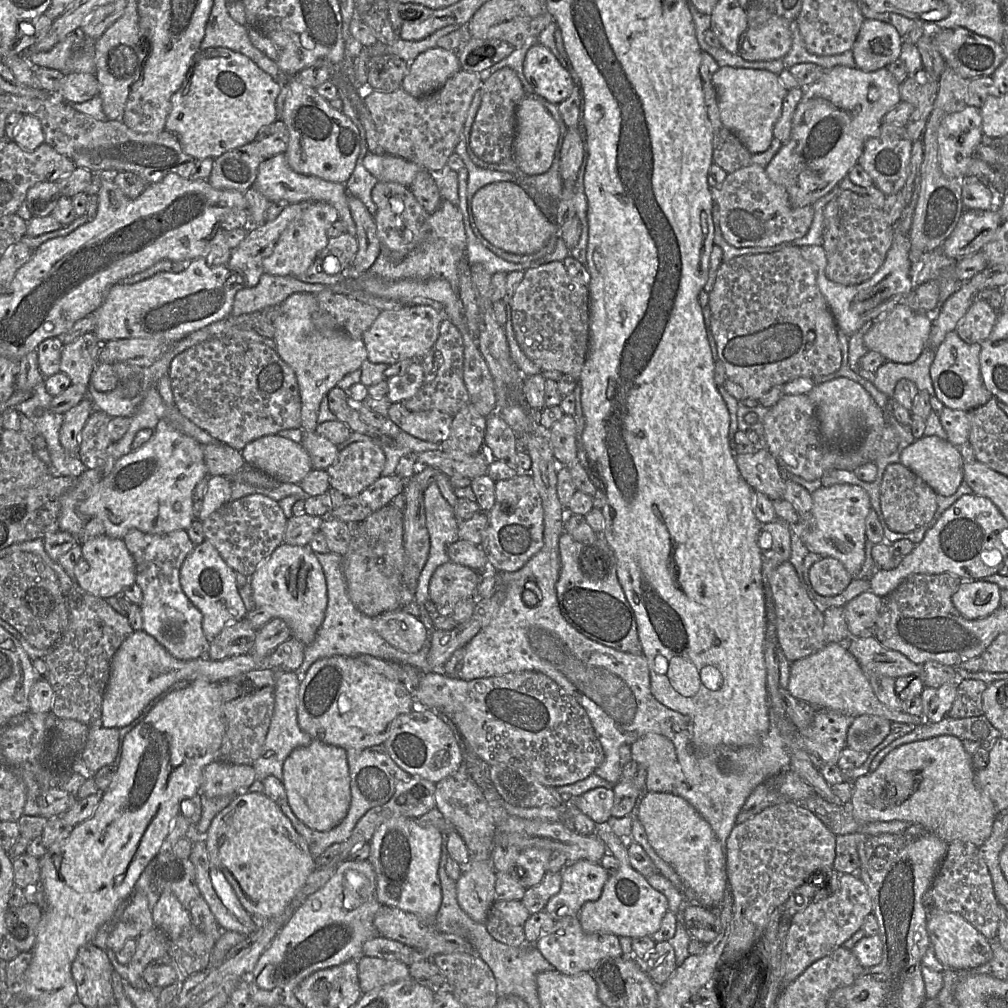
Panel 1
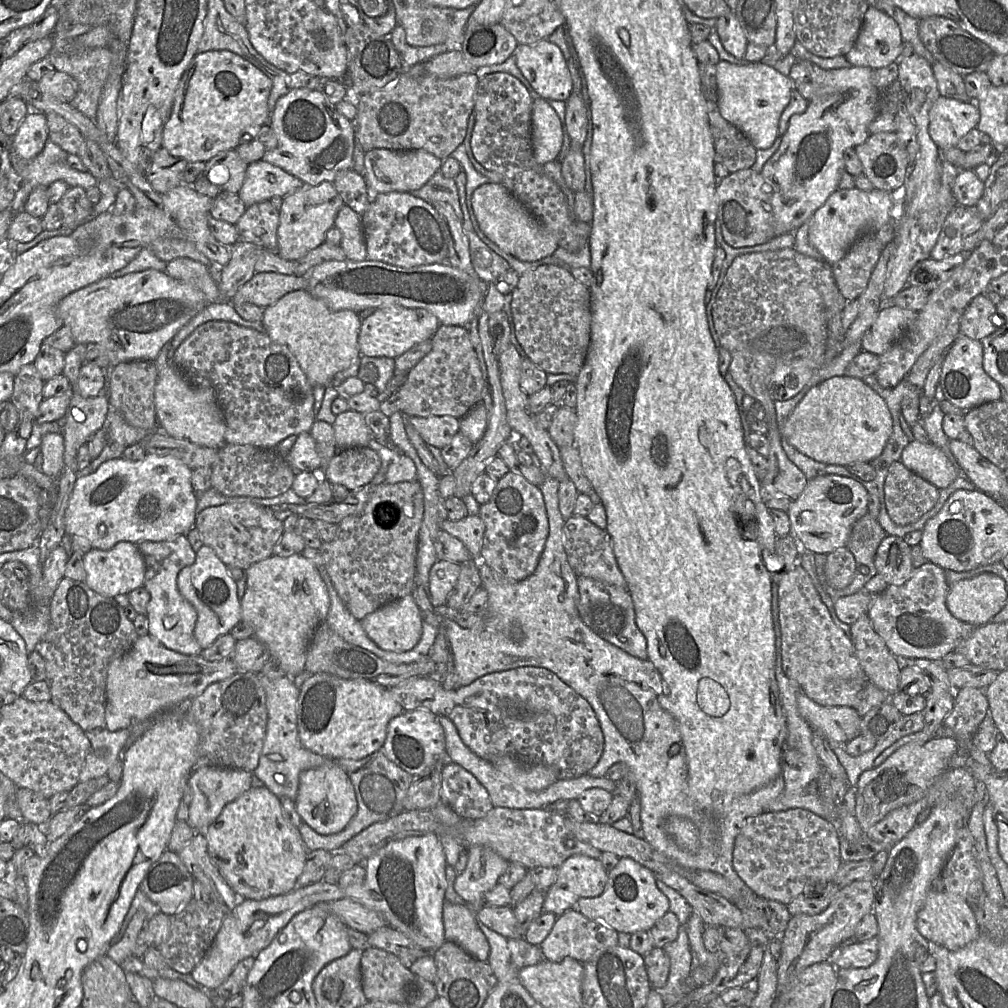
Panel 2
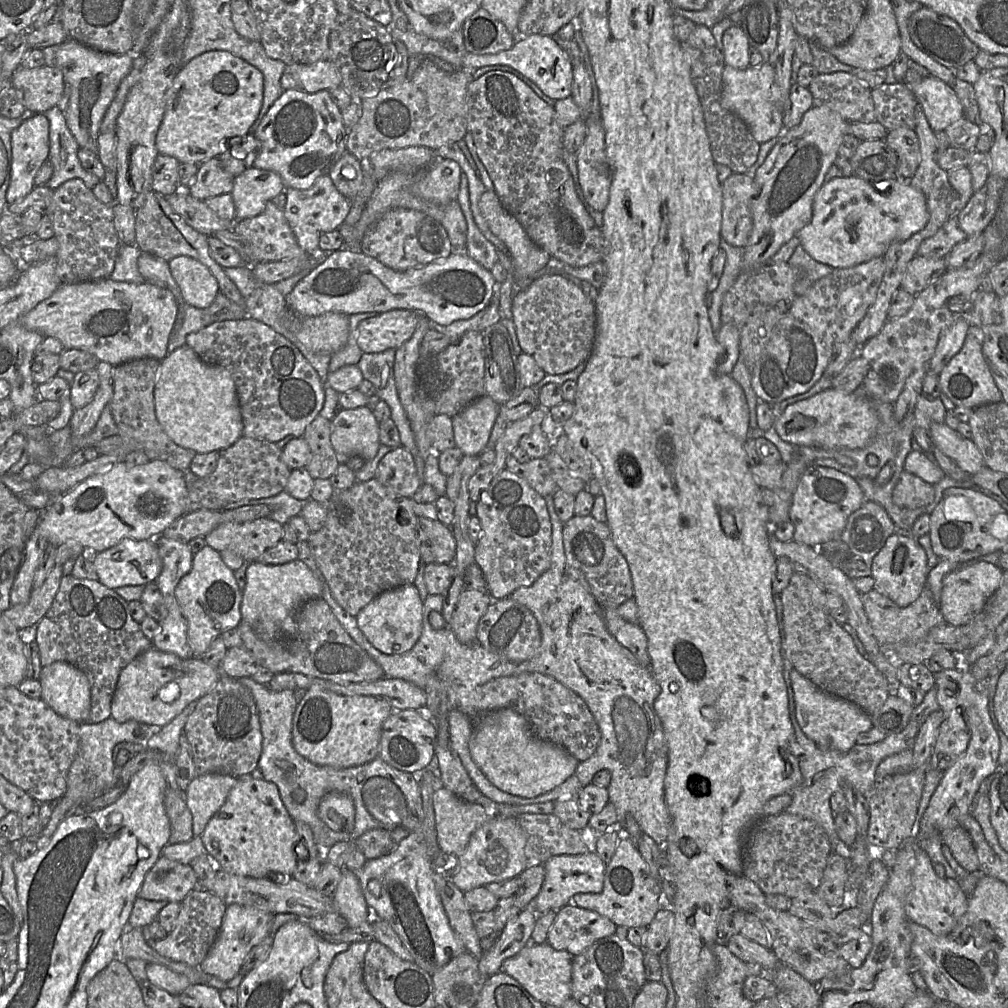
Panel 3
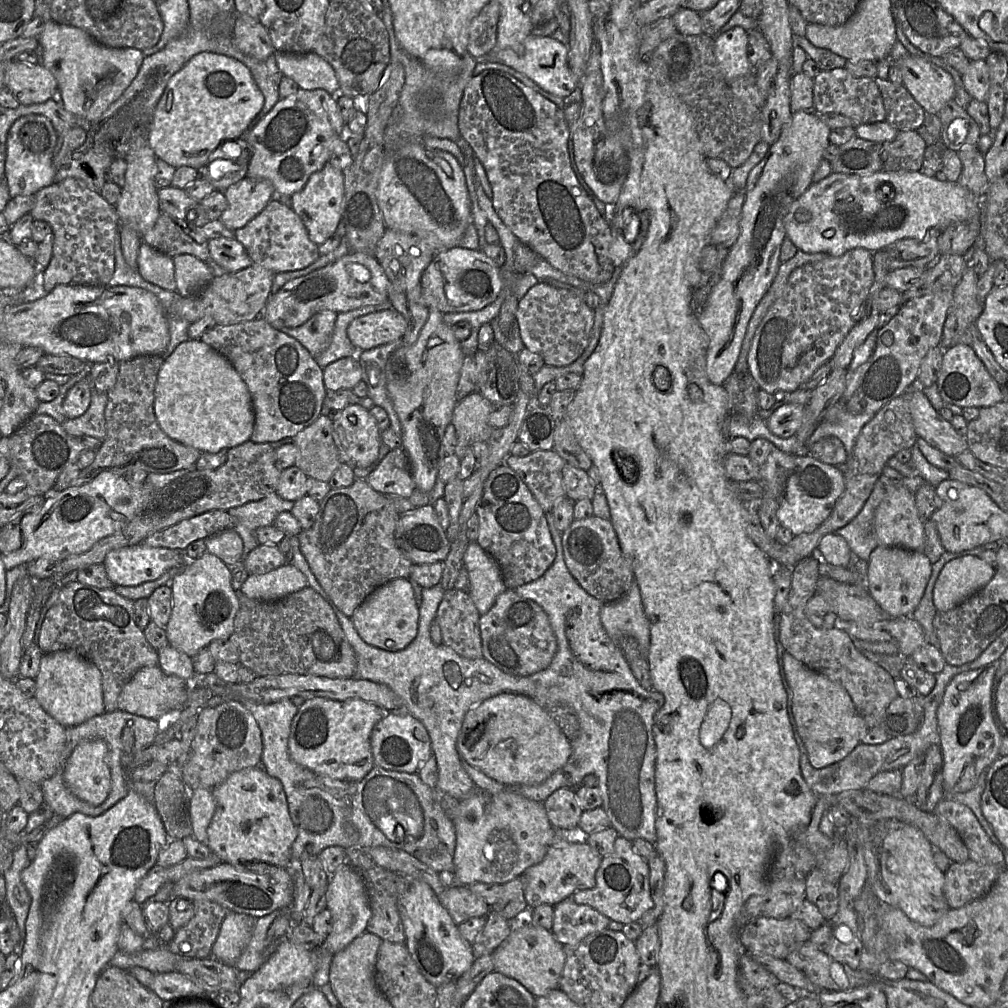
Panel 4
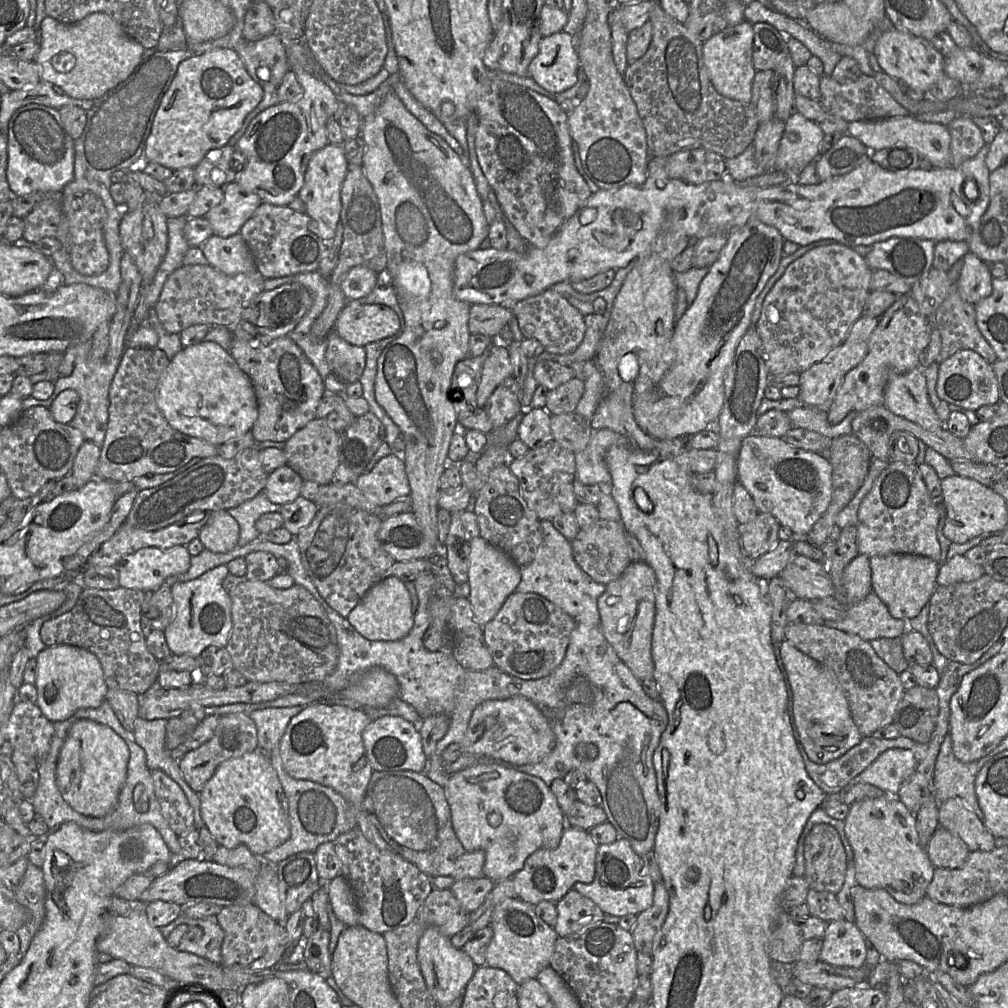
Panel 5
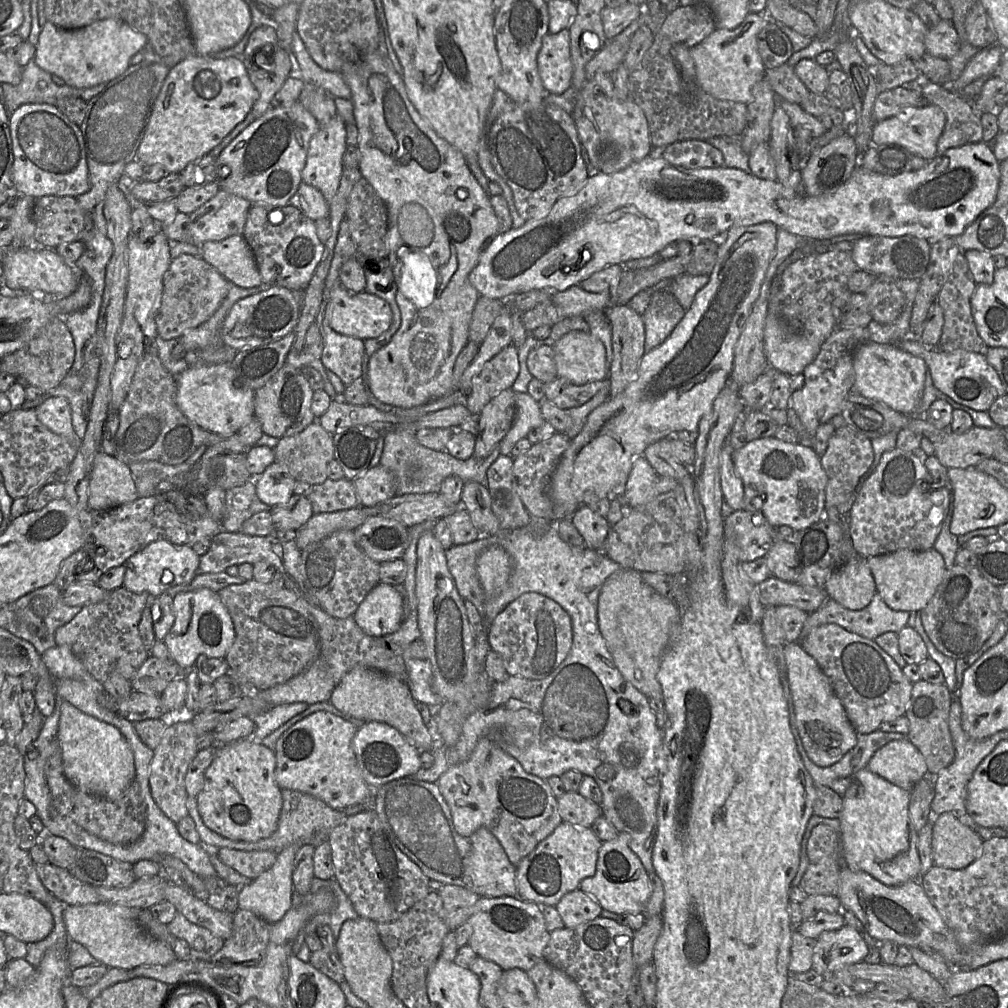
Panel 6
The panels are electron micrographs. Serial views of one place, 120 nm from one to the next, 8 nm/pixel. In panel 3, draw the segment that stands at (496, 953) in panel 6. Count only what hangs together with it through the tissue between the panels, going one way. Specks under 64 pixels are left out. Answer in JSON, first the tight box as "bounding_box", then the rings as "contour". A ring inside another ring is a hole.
{"bounding_box":[500,942,573,1006],"contour":[[[547,942],[530,943],[519,953],[506,959],[500,971],[517,980],[537,1001],[543,1005],[563,1006],[570,998],[572,985],[573,955],[553,949]]]}

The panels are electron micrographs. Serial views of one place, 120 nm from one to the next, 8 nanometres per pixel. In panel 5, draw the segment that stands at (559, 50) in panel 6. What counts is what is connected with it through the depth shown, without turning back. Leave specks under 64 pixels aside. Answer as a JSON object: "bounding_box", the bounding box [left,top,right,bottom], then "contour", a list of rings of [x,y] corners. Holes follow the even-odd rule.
{"bounding_box":[527,31,578,95],"contour":[[[564,31],[543,37],[527,76],[553,95],[573,87],[578,80],[576,38]]]}

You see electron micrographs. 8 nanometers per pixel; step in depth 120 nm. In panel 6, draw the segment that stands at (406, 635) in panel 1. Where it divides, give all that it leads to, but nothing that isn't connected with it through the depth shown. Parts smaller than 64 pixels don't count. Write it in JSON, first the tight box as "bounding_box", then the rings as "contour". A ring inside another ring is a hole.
{"bounding_box":[353,582,404,636],"contour":[[[379,582],[359,605],[353,618],[370,636],[393,634],[404,619],[403,597],[393,585]]]}

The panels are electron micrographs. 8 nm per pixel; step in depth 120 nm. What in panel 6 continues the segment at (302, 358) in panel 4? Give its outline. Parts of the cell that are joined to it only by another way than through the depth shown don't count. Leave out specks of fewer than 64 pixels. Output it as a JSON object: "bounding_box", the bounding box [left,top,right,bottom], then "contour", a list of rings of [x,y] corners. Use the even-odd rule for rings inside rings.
{"bounding_box":[254,362,317,439],"contour":[[[286,362],[263,387],[255,391],[254,413],[263,434],[281,439],[300,433],[314,422],[317,418],[311,409],[313,392],[301,369]]]}

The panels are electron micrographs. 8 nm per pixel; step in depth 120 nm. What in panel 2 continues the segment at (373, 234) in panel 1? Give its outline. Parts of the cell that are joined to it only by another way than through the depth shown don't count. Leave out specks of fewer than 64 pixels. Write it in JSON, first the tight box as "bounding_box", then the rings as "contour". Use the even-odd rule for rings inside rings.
{"bounding_box":[332,168,369,216],"contour":[[[352,168],[340,171],[332,182],[344,204],[360,216],[369,206],[368,187],[364,176]]]}

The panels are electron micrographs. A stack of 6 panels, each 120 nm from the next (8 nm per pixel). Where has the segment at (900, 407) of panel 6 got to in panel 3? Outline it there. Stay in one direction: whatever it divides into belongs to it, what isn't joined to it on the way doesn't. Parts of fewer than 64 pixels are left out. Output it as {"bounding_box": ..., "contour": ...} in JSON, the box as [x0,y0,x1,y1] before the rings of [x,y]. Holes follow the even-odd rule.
{"bounding_box":[929,423,986,475],"contour":[[[932,423],[929,428],[929,436],[935,447],[968,474],[974,475],[986,466],[976,444],[945,423]]]}

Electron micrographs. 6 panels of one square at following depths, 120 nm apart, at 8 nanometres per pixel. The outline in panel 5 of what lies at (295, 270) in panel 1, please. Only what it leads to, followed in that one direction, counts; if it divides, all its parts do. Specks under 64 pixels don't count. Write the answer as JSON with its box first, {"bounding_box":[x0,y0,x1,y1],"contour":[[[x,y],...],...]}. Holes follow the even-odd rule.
{"bounding_box":[298,143,348,243],"contour":[[[328,143],[311,156],[304,176],[304,184],[298,197],[305,203],[305,213],[310,218],[309,229],[329,243],[335,236],[341,214],[341,188],[348,171],[343,145]]]}

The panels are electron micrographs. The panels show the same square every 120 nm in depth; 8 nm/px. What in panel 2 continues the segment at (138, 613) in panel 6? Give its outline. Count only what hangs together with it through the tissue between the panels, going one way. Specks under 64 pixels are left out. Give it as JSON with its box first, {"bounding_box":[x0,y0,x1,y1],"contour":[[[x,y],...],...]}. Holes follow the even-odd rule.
{"bounding_box":[36,577,140,731],"contour":[[[63,577],[50,602],[50,625],[36,650],[43,657],[46,679],[53,704],[62,709],[83,731],[105,727],[106,686],[108,666],[112,660],[126,653],[140,635],[133,621],[125,614],[115,598],[92,590],[84,581]]]}

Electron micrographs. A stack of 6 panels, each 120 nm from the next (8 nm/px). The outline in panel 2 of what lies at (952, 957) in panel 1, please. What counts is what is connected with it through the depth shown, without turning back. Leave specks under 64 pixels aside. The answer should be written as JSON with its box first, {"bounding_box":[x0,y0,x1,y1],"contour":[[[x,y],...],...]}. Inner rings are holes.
{"bounding_box":[916,889,980,950],"contour":[[[929,889],[925,902],[917,914],[916,927],[929,942],[949,950],[958,950],[966,946],[980,934],[975,914],[963,897],[933,889]]]}

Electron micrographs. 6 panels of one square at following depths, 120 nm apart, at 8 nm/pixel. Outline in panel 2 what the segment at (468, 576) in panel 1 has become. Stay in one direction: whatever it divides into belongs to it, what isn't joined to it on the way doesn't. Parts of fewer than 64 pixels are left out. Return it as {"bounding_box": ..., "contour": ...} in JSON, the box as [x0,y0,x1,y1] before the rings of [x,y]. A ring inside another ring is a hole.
{"bounding_box":[429,560,461,607],"contour":[[[438,560],[429,572],[430,601],[433,607],[445,605],[455,587],[461,565],[456,562]]]}

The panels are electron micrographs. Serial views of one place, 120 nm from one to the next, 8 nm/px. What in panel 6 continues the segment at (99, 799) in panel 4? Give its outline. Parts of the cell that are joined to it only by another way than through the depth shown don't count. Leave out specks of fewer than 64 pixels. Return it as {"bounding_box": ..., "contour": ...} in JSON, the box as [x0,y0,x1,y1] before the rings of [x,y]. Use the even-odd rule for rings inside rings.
{"bounding_box":[57,697,135,800],"contour":[[[61,697],[58,708],[57,739],[66,778],[86,793],[117,800],[135,779],[134,756],[127,740],[112,724],[81,712]]]}

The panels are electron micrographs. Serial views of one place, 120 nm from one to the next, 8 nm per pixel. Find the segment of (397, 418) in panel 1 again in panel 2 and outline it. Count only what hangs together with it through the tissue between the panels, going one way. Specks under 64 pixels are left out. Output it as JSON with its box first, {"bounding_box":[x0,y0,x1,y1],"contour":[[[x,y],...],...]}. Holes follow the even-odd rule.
{"bounding_box":[408,416,460,449],"contour":[[[409,416],[408,421],[426,444],[442,449],[459,431],[460,419],[452,416]]]}

